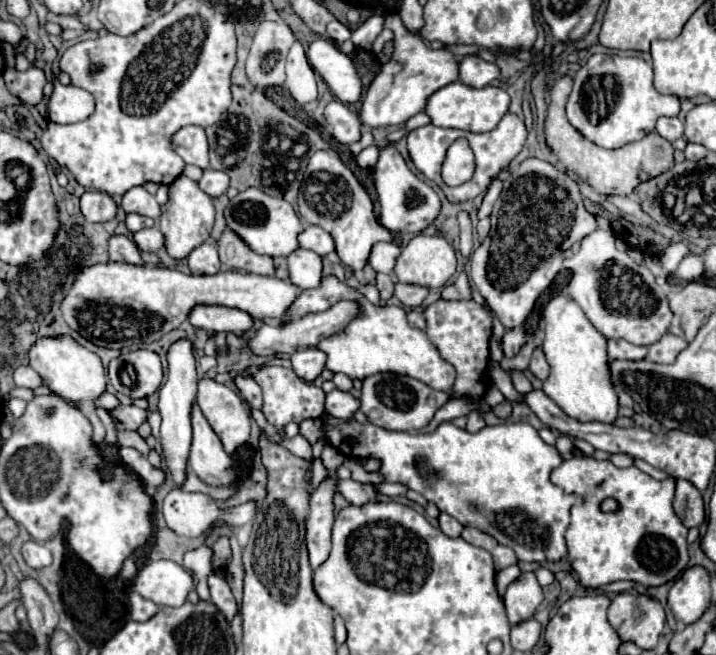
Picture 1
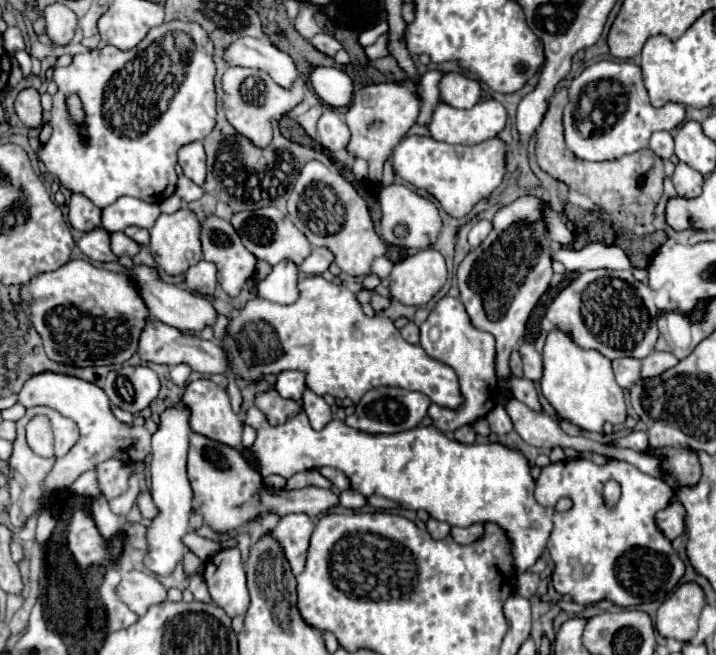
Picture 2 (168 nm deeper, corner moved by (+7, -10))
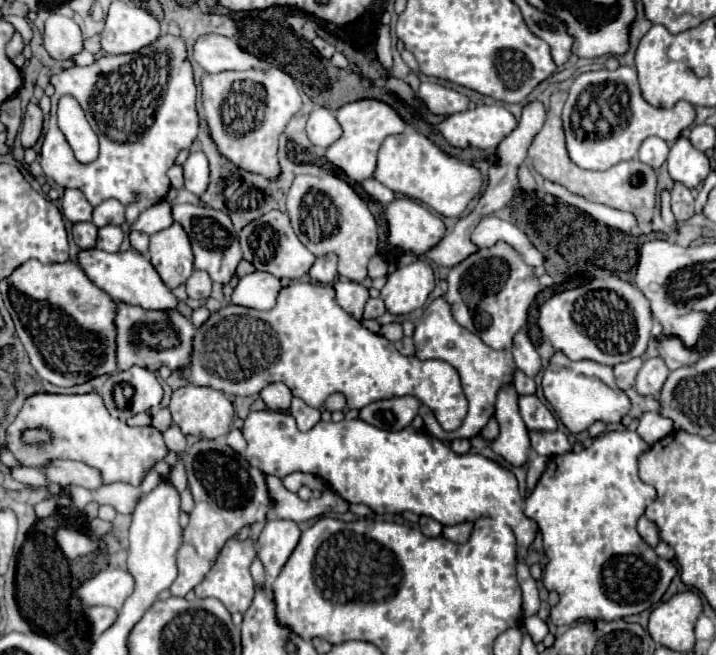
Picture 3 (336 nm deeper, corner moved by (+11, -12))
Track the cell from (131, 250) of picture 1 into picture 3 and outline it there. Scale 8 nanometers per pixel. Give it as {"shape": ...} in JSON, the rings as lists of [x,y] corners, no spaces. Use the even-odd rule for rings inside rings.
{"shape":[[[80,222],[80,224],[74,224],[72,236],[74,236],[74,242],[78,244],[80,250],[92,250],[96,246],[98,228],[92,222]]]}

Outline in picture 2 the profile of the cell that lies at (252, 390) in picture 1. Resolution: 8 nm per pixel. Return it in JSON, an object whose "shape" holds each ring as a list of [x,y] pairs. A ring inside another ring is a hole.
{"shape":[[[252,406],[246,414],[246,424],[256,430],[256,440],[250,446],[250,452],[258,460],[258,468],[262,476],[280,474],[284,478],[292,478],[302,470],[314,470],[320,466],[330,466],[344,472],[350,478],[350,488],[364,496],[384,496],[394,500],[400,508],[410,510],[426,510],[432,518],[448,522],[450,526],[470,526],[472,522],[496,522],[500,524],[510,542],[514,554],[516,572],[526,572],[544,552],[548,536],[552,532],[552,510],[542,508],[534,500],[534,480],[530,476],[528,460],[520,450],[512,450],[500,444],[460,444],[456,440],[448,440],[434,426],[416,426],[398,434],[368,434],[356,428],[346,426],[340,420],[328,422],[320,432],[312,430],[308,416],[304,412],[294,414],[288,422],[280,426],[272,426],[264,412]]]}

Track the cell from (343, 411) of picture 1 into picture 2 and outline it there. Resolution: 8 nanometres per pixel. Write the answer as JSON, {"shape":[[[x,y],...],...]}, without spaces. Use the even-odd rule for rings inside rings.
{"shape":[[[304,390],[302,410],[304,410],[306,416],[310,418],[310,426],[312,426],[314,430],[322,430],[322,428],[332,420],[330,406],[324,402],[322,396],[314,394],[312,390]]]}

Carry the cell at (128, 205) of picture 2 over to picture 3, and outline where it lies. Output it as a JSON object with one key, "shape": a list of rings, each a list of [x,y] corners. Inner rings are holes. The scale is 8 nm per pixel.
{"shape":[[[106,200],[100,206],[94,208],[94,218],[92,224],[96,224],[98,228],[114,224],[114,226],[122,226],[126,222],[124,216],[124,206],[118,200]]]}

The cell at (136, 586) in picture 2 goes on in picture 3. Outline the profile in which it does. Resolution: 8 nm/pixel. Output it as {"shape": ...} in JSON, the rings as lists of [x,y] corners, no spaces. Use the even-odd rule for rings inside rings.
{"shape":[[[106,568],[78,588],[84,606],[110,606],[120,610],[134,592],[134,578],[126,570]]]}

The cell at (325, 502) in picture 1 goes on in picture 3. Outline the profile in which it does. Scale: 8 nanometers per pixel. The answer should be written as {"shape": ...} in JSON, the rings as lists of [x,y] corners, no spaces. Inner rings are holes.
{"shape":[[[270,518],[258,538],[258,556],[266,568],[268,576],[278,576],[300,542],[300,526],[294,520]]]}

